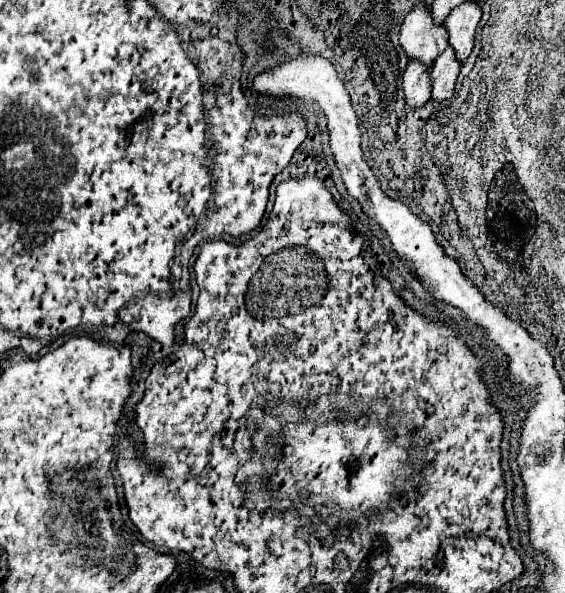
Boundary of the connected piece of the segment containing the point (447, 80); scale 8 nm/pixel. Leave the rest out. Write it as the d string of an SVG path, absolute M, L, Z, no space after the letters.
M446 48L434 62L430 70L430 80L432 80L432 102L442 102L454 94L454 84L456 76L460 72L460 62L454 56L452 48Z

